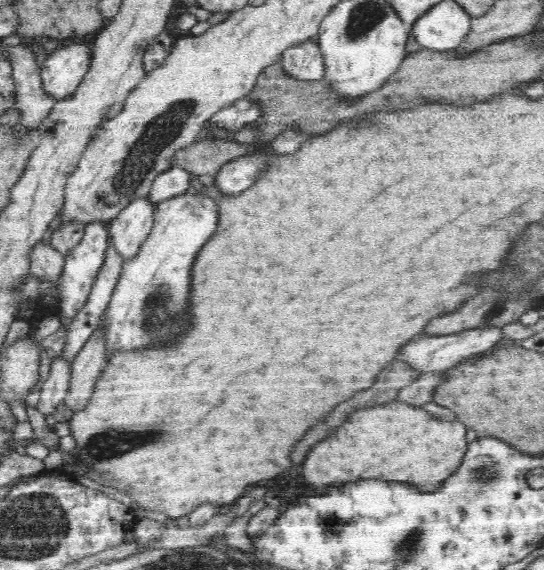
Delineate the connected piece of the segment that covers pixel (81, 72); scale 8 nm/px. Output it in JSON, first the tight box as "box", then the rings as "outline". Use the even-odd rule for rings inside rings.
{"box":[40,42,91,100],"outline":[[[71,42],[55,49],[40,64],[41,82],[54,100],[65,100],[82,84],[91,64],[91,47],[81,42]]]}

